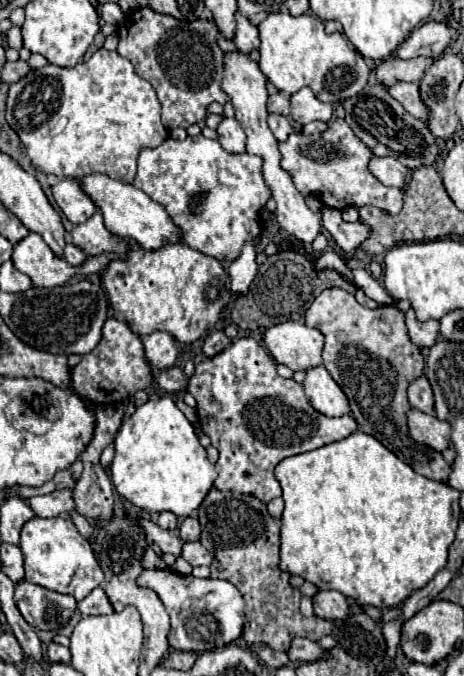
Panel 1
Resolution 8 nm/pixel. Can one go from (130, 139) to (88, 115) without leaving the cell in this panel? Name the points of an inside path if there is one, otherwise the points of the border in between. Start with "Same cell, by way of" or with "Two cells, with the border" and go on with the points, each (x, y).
Same cell, by way of (134, 120)

